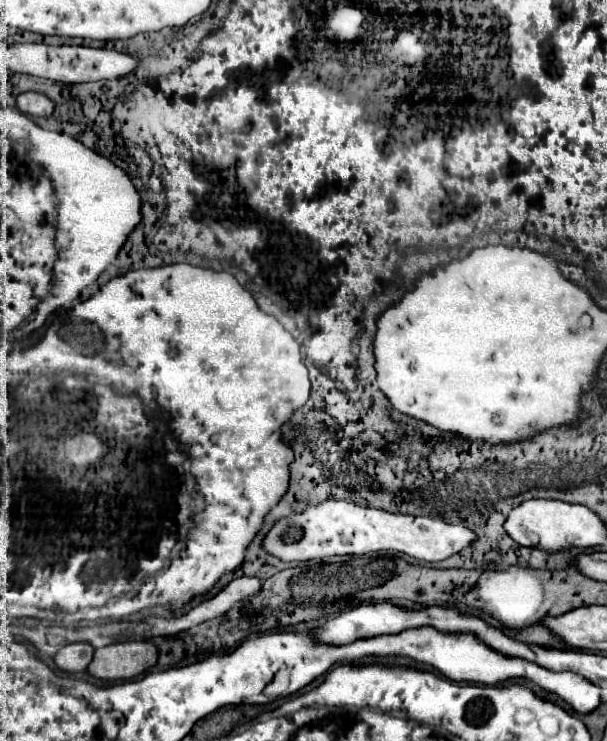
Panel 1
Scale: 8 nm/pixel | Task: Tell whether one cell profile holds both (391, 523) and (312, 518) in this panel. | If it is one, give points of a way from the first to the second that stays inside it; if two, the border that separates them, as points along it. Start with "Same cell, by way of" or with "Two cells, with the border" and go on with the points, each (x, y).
Same cell, by way of (379, 532), (370, 530), (347, 523)

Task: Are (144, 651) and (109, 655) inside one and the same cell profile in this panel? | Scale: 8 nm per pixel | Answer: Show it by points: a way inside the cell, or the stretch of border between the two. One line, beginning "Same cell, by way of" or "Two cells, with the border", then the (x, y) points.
Same cell, by way of (126, 662)

